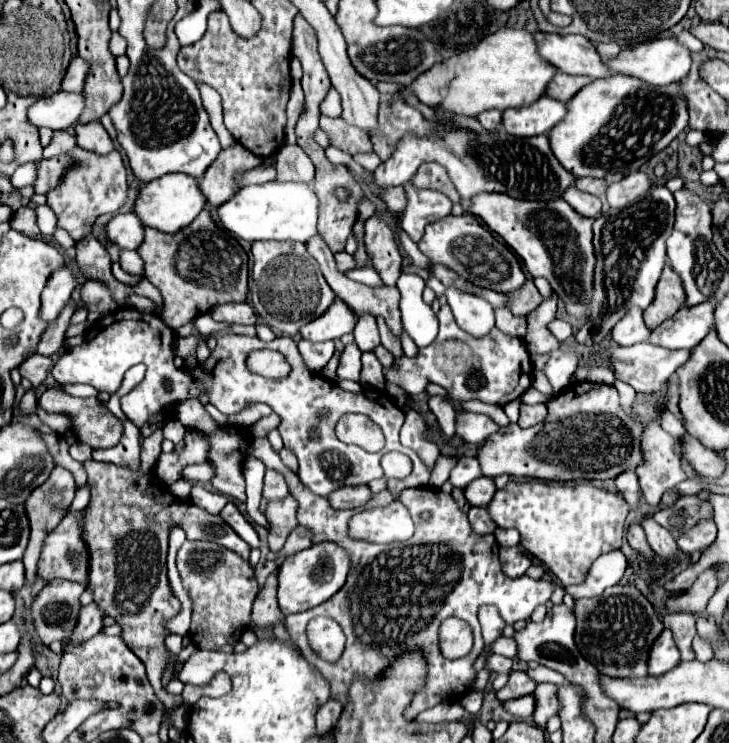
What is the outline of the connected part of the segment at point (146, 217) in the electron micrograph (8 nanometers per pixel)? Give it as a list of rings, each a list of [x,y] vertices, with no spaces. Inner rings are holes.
[[[174,172],[174,174],[166,174],[162,178],[148,182],[140,190],[134,212],[138,214],[142,224],[146,224],[148,228],[156,228],[162,232],[178,232],[180,228],[186,228],[204,210],[206,202],[208,200],[202,194],[196,178],[182,172]]]

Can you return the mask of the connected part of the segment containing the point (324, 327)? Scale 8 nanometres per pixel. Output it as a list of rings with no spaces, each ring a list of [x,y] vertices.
[[[336,298],[334,308],[322,316],[322,320],[312,320],[310,324],[302,326],[300,336],[308,342],[326,342],[326,340],[336,340],[342,338],[344,334],[350,334],[356,326],[356,316],[342,304],[342,300]]]

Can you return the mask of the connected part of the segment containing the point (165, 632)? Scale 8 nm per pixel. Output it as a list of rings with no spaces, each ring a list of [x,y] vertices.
[[[156,430],[152,436],[144,438],[140,444],[140,468],[132,470],[128,466],[104,464],[104,462],[86,462],[84,468],[88,472],[88,484],[92,488],[92,498],[86,508],[86,544],[90,544],[90,588],[94,590],[94,602],[108,614],[114,616],[122,626],[122,640],[128,648],[144,662],[148,680],[154,686],[154,692],[166,708],[184,706],[181,695],[169,694],[162,685],[162,672],[168,666],[168,648],[164,640],[172,634],[164,622],[174,618],[180,612],[180,600],[174,596],[168,576],[166,576],[166,554],[168,554],[168,534],[172,528],[182,528],[188,540],[208,540],[216,542],[244,560],[250,558],[250,546],[232,530],[220,516],[210,514],[190,502],[180,502],[156,476],[154,468],[160,458],[160,442],[162,432]]]

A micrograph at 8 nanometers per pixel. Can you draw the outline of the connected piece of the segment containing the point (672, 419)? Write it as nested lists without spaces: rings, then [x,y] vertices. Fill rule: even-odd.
[[[668,410],[662,412],[660,424],[662,424],[662,428],[664,428],[676,442],[680,442],[682,436],[686,436],[686,430],[682,428],[682,422],[680,422],[672,412],[668,412]]]

